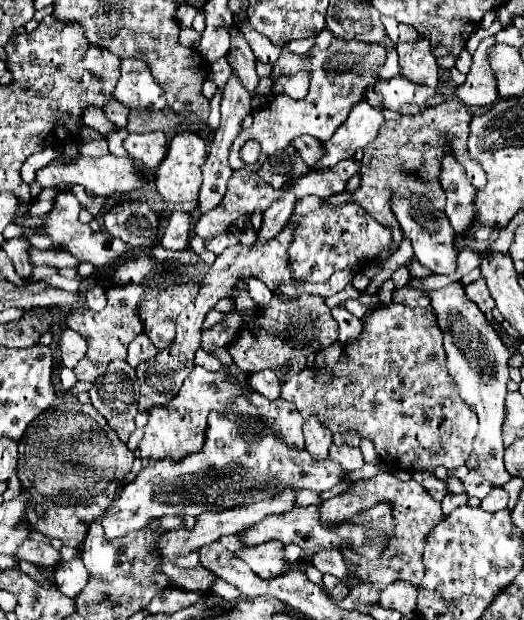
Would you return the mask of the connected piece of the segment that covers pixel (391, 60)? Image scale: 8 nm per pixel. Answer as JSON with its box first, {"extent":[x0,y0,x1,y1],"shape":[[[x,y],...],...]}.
{"extent":[376,47,400,79],"shape":[[[390,47],[386,51],[386,61],[382,67],[376,69],[376,77],[378,79],[390,79],[394,75],[400,75],[400,67],[398,67],[398,57],[396,57],[396,51]]]}

